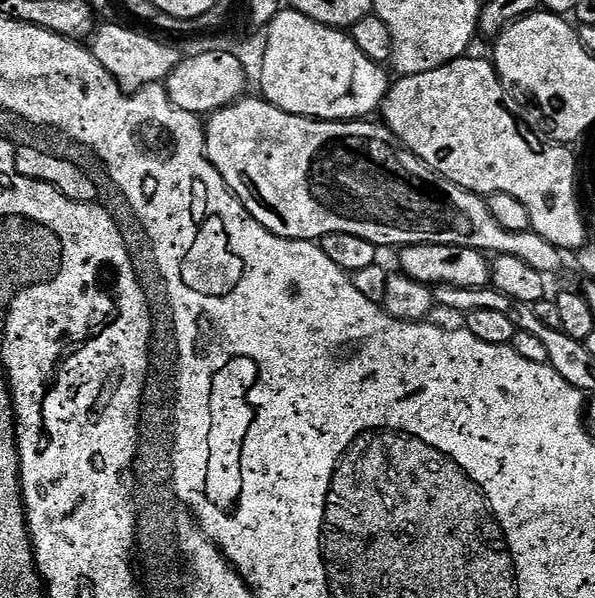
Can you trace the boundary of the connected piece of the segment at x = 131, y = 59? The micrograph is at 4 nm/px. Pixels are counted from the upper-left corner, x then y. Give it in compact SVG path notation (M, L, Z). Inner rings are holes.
M105 25L93 37L91 52L117 81L118 87L132 95L149 85L168 82L175 67L183 60L173 45L164 45L156 36L148 37L145 33L136 33L133 29L124 29L121 25ZM154 37L154 38L153 38Z

